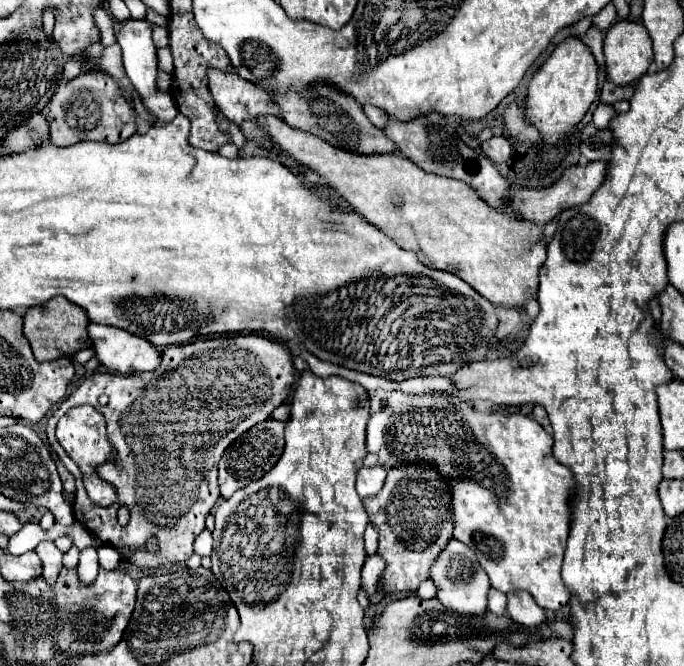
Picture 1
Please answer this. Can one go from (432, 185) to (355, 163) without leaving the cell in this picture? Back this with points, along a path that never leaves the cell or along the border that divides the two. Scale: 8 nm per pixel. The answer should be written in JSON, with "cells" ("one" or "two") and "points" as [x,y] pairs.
{"cells":"one","points":[[392,180]]}

